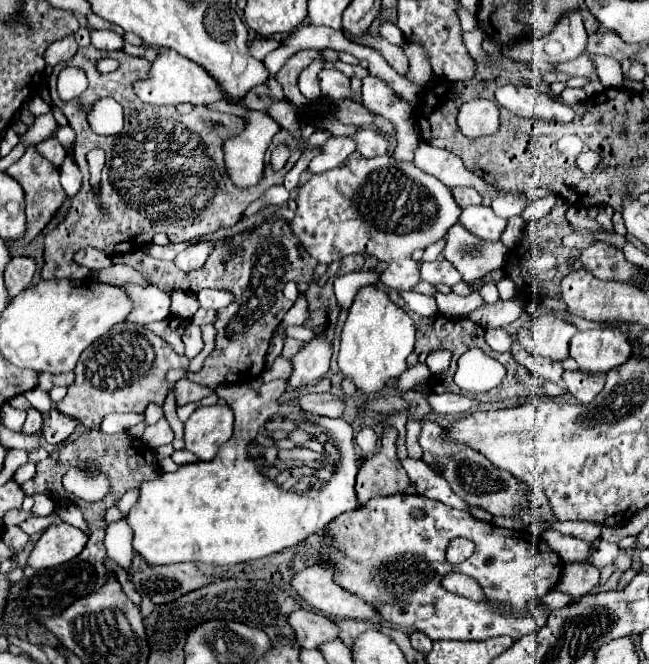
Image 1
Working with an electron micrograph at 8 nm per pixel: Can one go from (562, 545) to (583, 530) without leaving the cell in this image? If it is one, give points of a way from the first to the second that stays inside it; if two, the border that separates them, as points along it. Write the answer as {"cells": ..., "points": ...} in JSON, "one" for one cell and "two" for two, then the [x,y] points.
{"cells":"two","points":[[545,529],[555,530],[560,534],[564,534],[564,536],[573,536],[578,538],[578,540],[585,540],[588,542],[593,542],[594,544]]}

